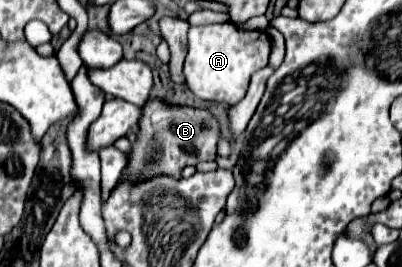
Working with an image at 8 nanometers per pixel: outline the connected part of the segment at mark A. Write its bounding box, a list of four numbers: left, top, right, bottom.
[184,22,272,106]

